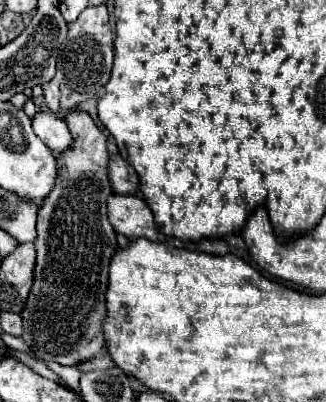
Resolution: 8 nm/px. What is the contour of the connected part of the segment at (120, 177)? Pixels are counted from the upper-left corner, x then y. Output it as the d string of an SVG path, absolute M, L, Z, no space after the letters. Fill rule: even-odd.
M112 153L108 163L108 175L110 175L110 187L114 187L114 193L122 193L122 195L138 193L138 175L120 157L120 153Z

